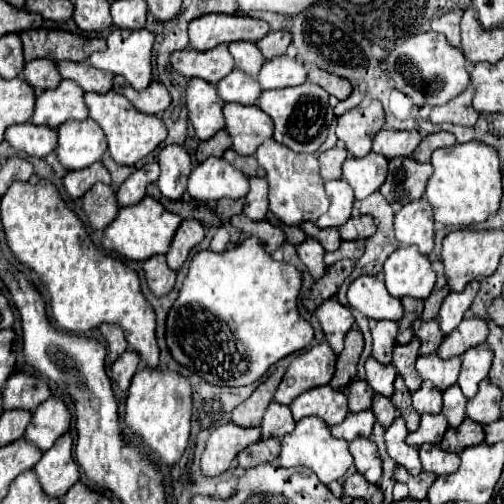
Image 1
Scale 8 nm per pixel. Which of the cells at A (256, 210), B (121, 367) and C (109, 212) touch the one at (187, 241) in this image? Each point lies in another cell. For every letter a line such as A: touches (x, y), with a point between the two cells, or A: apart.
A: apart
B: apart
C: apart

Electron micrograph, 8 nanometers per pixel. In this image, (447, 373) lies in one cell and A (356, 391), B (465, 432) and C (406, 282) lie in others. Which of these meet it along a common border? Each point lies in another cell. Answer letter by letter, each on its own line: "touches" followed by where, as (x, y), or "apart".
A: apart
B: apart
C: apart

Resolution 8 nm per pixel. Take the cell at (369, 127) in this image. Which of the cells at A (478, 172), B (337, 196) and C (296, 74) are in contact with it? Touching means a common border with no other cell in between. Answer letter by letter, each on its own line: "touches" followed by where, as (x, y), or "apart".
A: apart
B: apart
C: apart

